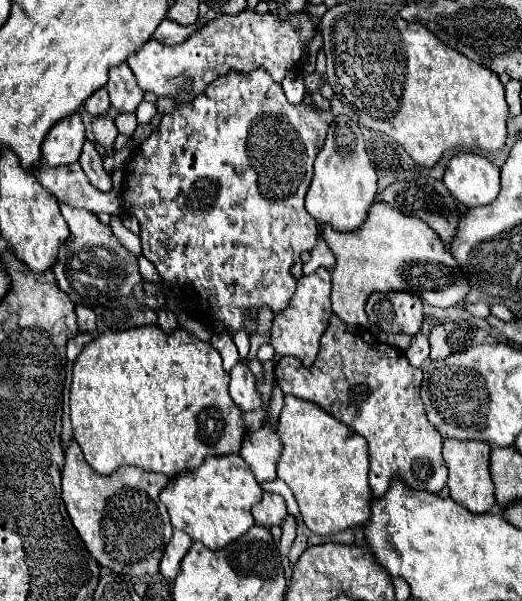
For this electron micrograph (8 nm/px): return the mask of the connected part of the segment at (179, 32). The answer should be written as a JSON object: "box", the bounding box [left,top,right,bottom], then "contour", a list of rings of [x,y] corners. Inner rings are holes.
{"box":[154,19,198,45],"contour":[[[162,19],[162,23],[156,27],[154,31],[154,39],[164,43],[164,45],[176,45],[176,43],[182,43],[184,39],[190,37],[192,31],[198,29],[198,23],[192,25],[192,27],[182,27],[182,25],[176,25],[172,19]]]}

